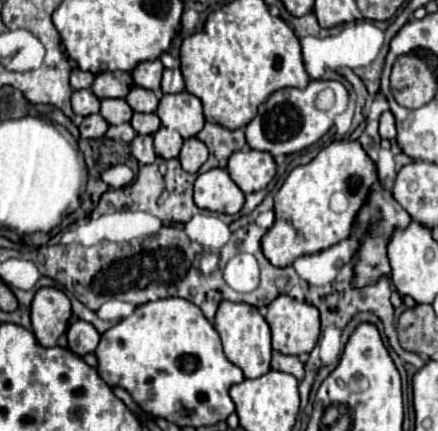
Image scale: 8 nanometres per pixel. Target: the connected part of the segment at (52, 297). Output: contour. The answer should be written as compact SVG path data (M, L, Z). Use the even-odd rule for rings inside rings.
M41 287L31 303L33 333L43 347L55 347L67 331L71 319L69 297L55 287Z

